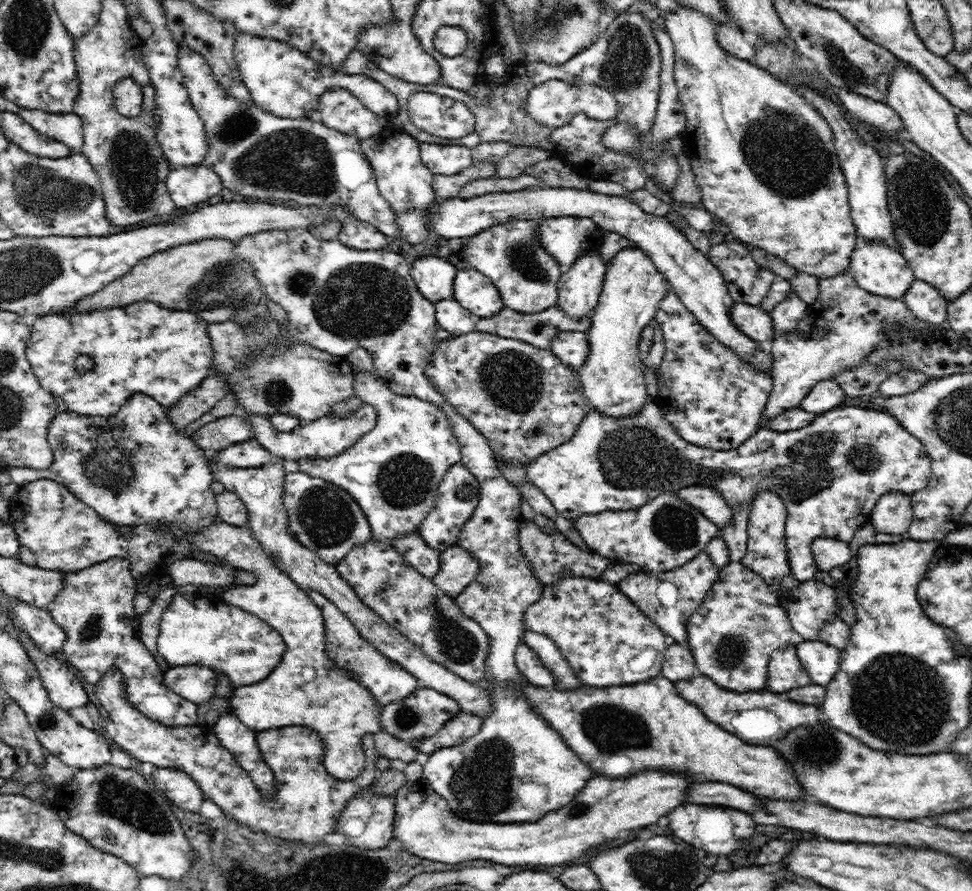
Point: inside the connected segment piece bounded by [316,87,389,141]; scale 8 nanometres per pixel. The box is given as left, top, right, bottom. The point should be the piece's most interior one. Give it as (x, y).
(338, 109)

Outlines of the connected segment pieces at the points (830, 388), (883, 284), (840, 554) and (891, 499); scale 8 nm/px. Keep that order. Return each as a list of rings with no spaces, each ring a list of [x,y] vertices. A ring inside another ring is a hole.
[[[833,379],[821,380],[803,398],[799,408],[808,413],[820,414],[844,404],[846,393],[833,381]]]
[[[859,235],[856,236],[854,252],[850,256],[849,270],[860,288],[872,294],[896,299],[903,298],[915,279],[915,274],[901,251],[881,242],[866,240]]]
[[[816,538],[811,551],[820,571],[830,572],[850,560],[850,545],[832,538]]]
[[[888,492],[882,494],[872,508],[870,523],[878,532],[906,537],[912,519],[911,495],[903,492]]]

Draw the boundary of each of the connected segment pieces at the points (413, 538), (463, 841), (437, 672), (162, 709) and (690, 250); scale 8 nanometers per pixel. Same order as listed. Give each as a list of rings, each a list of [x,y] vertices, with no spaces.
[[[419,531],[391,541],[390,544],[404,560],[424,576],[433,579],[440,570],[441,551],[430,548]]]
[[[643,770],[638,774],[626,777],[610,777],[606,774],[594,774],[586,783],[586,786],[578,794],[577,798],[568,802],[558,810],[552,809],[546,816],[536,822],[523,823],[477,823],[458,817],[450,809],[450,805],[444,797],[438,795],[430,785],[423,781],[408,781],[398,792],[396,797],[396,814],[394,814],[394,838],[399,840],[403,850],[416,854],[421,859],[431,862],[446,862],[446,864],[458,864],[466,860],[490,860],[496,864],[506,866],[560,866],[570,860],[580,858],[582,854],[588,854],[590,850],[598,848],[600,844],[608,844],[618,838],[620,832],[632,832],[638,828],[646,828],[654,824],[660,816],[670,814],[676,806],[684,802],[684,796],[690,788],[692,780],[682,774],[670,774],[670,772],[658,772],[658,770]]]
[[[215,455],[208,458],[211,464],[211,471],[214,480],[220,481],[225,490],[234,492],[237,497],[247,505],[248,522],[247,526],[260,543],[260,547],[266,550],[274,559],[274,564],[285,572],[296,584],[300,585],[305,591],[307,589],[315,590],[329,598],[338,609],[350,619],[354,627],[358,629],[358,634],[362,638],[374,645],[382,655],[391,661],[399,662],[410,674],[417,679],[418,687],[428,687],[442,694],[448,695],[456,702],[459,702],[461,710],[474,713],[478,717],[487,717],[491,711],[491,698],[487,686],[470,684],[464,681],[458,674],[454,674],[445,666],[434,662],[428,658],[419,648],[415,648],[414,643],[407,640],[403,634],[399,633],[397,628],[390,626],[383,618],[380,618],[371,608],[368,608],[364,601],[358,598],[355,590],[346,582],[346,579],[340,576],[335,565],[324,562],[312,550],[305,548],[290,532],[288,527],[288,513],[286,505],[282,501],[284,496],[284,481],[286,472],[281,461],[271,461],[266,466],[258,469],[236,469],[218,463]]]
[[[120,557],[109,558],[88,568],[65,573],[62,588],[58,591],[49,607],[55,623],[64,629],[67,636],[63,644],[64,660],[80,670],[88,684],[100,683],[106,672],[112,669],[112,666],[117,668],[124,678],[128,702],[131,702],[150,720],[173,727],[198,725],[199,718],[196,703],[172,692],[164,685],[164,671],[160,669],[154,656],[140,640],[140,619],[136,616],[136,611],[134,611],[133,601],[136,584],[137,580],[130,572],[130,561]]]
[[[536,186],[512,192],[493,192],[468,199],[450,198],[442,200],[428,214],[428,227],[434,229],[445,239],[465,240],[494,224],[502,224],[506,220],[538,220],[538,218],[558,218],[559,216],[575,216],[591,218],[604,231],[612,231],[625,236],[633,245],[641,248],[655,264],[655,267],[666,277],[670,288],[675,290],[684,306],[698,319],[708,332],[712,333],[732,349],[734,353],[746,359],[758,371],[770,371],[773,358],[768,346],[746,336],[731,321],[731,306],[735,303],[729,294],[728,287],[717,266],[697,250],[678,227],[665,216],[646,214],[638,204],[625,197],[607,196],[596,189],[578,190],[574,188]]]

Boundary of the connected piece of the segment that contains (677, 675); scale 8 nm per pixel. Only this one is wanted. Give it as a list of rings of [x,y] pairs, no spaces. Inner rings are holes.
[[[675,642],[666,647],[661,672],[672,682],[693,678],[695,658],[687,643]]]

